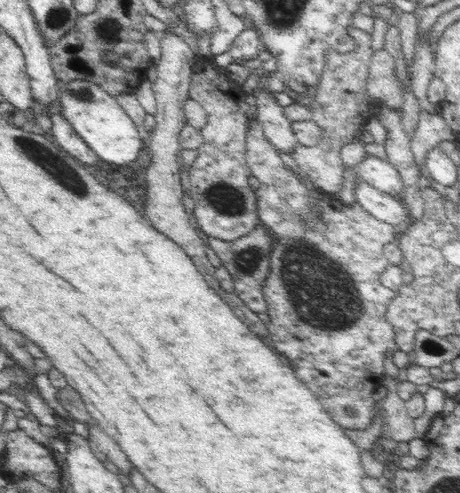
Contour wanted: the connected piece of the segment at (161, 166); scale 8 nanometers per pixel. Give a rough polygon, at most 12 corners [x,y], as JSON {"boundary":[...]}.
{"boundary":[[160,35],[156,125],[149,133],[144,217],[180,245],[259,337],[267,324],[221,288],[183,206],[177,138],[186,125],[195,51]]}

